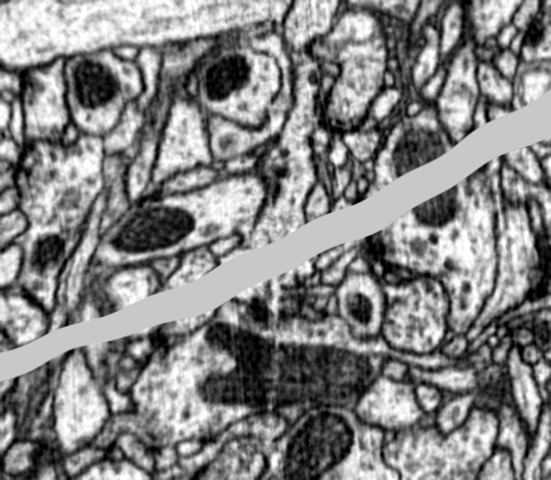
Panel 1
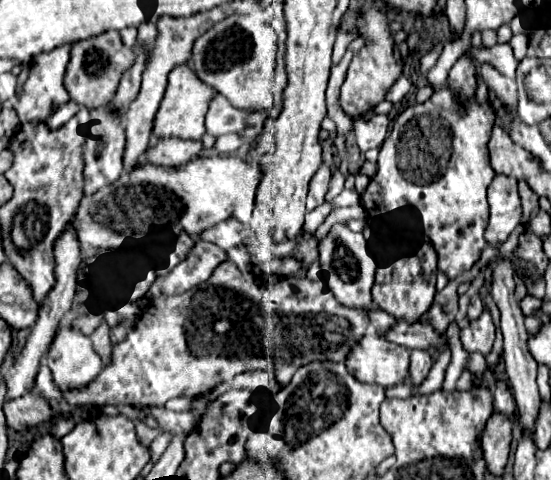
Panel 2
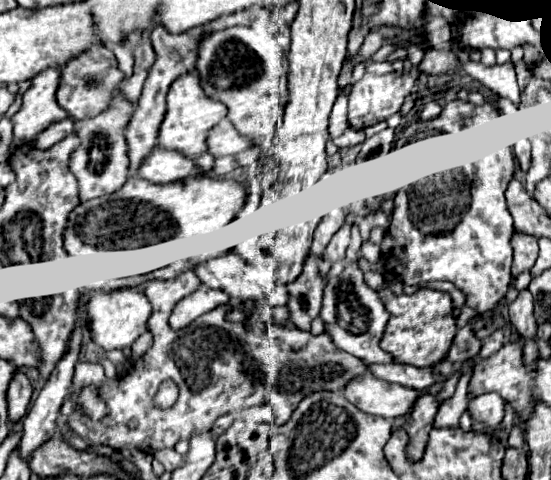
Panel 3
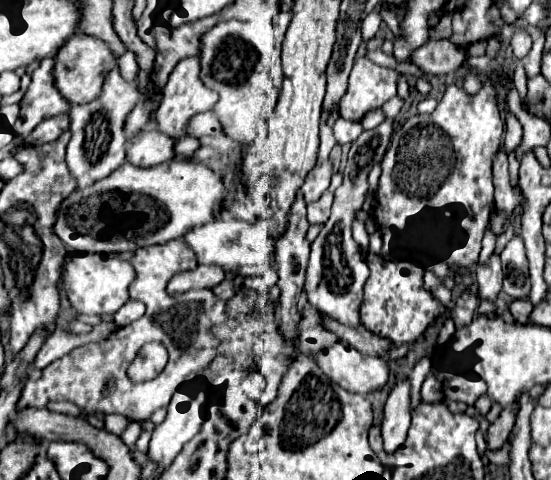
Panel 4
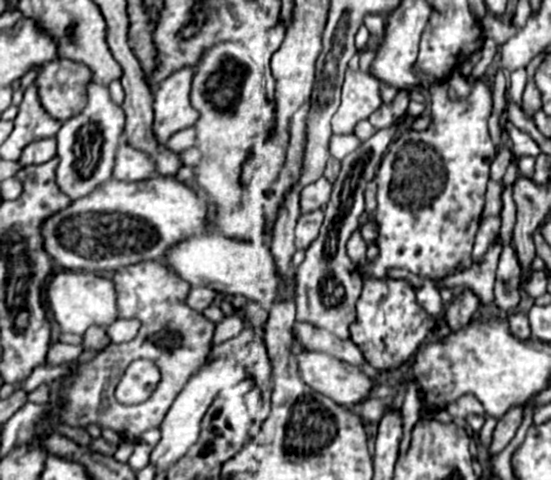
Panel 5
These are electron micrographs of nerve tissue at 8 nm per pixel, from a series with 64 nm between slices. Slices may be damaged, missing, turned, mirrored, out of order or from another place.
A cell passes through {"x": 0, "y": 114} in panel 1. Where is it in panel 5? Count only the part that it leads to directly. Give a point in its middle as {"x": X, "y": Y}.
{"x": 0, "y": 102}

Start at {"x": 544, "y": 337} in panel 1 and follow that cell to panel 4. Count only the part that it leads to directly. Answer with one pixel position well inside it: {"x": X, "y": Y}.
{"x": 516, "y": 270}

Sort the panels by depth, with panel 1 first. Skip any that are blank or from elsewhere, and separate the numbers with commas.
1, 2, 3, 4, 5

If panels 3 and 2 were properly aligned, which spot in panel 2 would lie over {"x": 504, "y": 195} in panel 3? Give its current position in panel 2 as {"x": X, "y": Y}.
{"x": 489, "y": 146}

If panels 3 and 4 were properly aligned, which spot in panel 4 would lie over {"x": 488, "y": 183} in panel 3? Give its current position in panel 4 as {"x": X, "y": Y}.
{"x": 472, "y": 148}

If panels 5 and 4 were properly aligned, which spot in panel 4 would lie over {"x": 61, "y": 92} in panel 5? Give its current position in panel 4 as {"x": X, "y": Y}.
{"x": 69, "y": 72}

